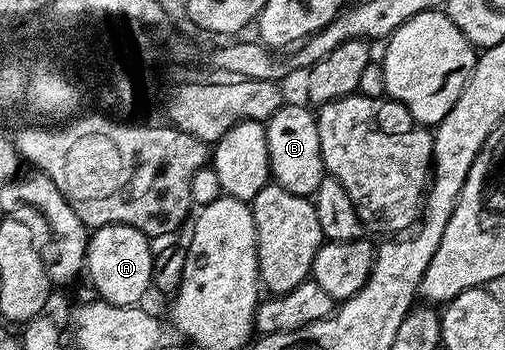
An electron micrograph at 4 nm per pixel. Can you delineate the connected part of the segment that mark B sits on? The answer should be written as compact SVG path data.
M290 102L283 105L265 122L266 140L273 182L279 187L288 189L288 193L313 197L320 189L322 180L327 178L328 172L320 153L318 120L315 112L309 106L306 107Z

